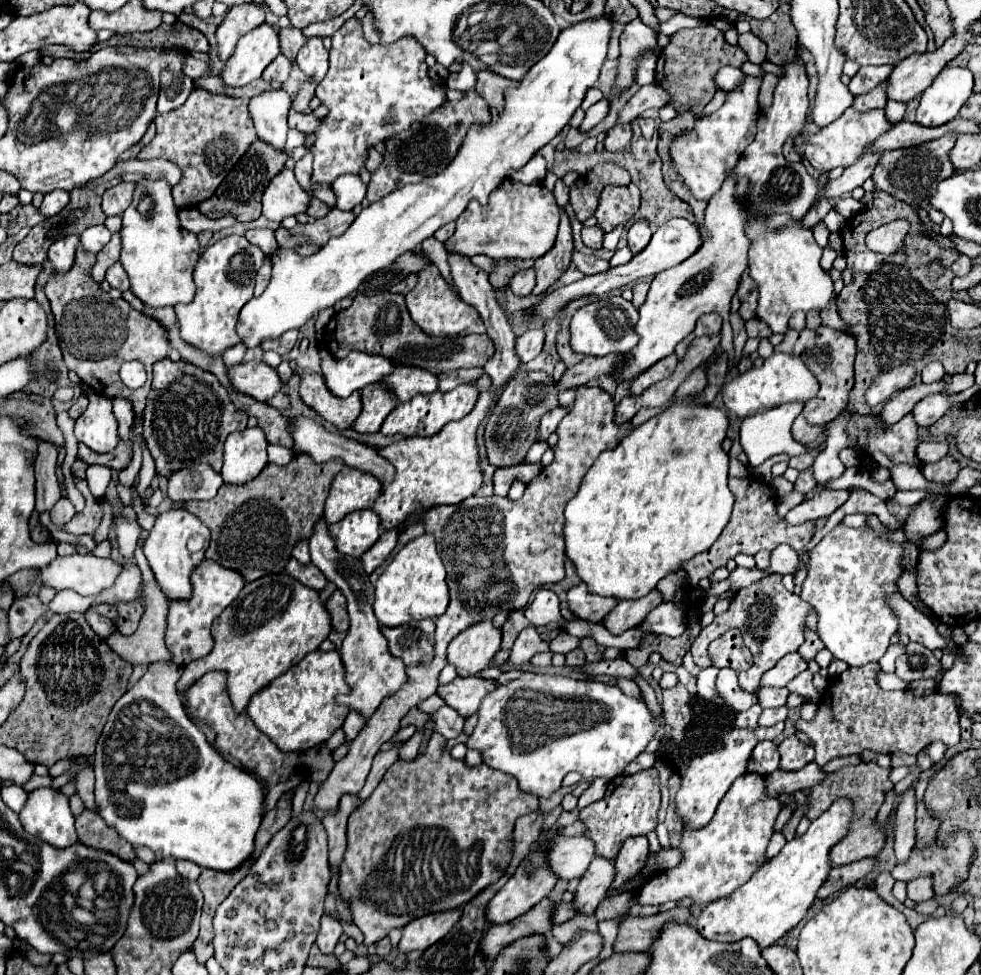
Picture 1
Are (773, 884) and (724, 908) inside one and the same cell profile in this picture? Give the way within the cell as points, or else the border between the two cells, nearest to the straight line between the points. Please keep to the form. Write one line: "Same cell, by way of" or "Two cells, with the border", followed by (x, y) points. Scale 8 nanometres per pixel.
Same cell, by way of (752, 903)

